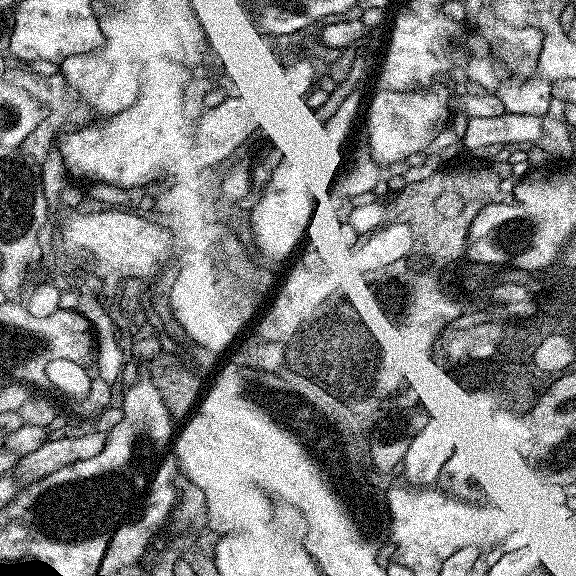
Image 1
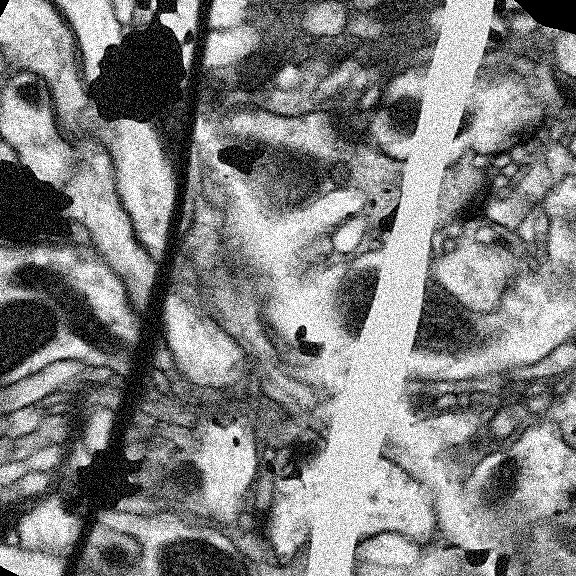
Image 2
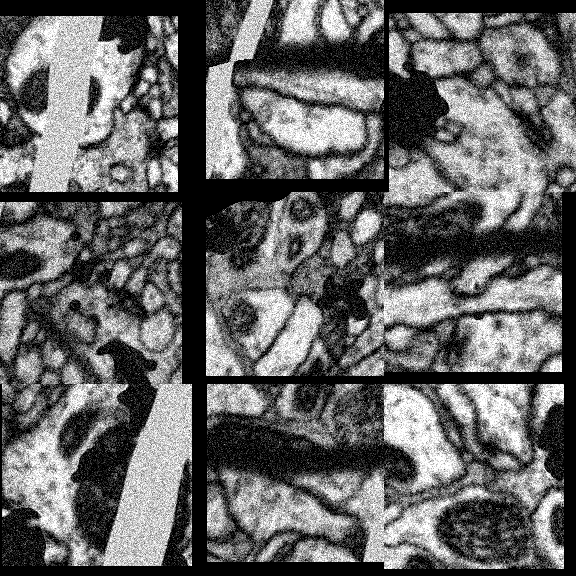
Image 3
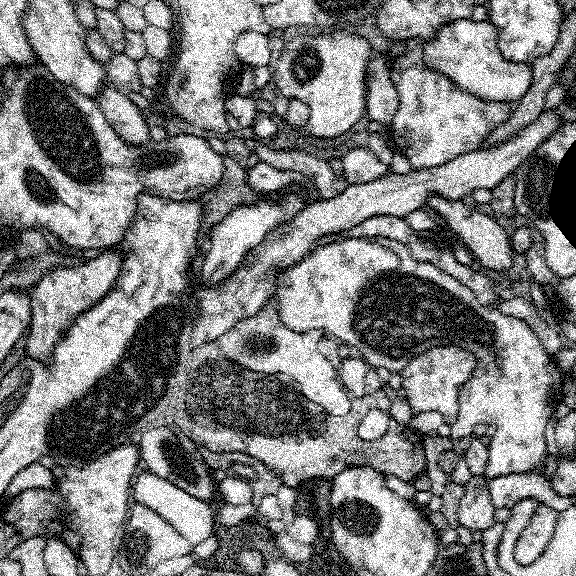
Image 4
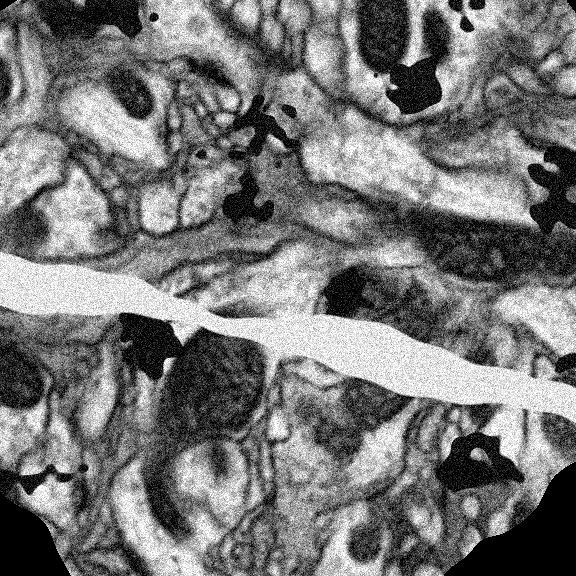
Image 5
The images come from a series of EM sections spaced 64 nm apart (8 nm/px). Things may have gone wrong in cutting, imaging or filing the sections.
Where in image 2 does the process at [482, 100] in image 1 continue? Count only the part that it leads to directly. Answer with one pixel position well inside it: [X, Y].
[526, 229]

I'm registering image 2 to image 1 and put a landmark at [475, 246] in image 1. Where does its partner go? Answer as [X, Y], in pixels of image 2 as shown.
[377, 142]

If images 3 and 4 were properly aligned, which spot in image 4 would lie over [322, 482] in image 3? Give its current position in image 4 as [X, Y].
[127, 290]

